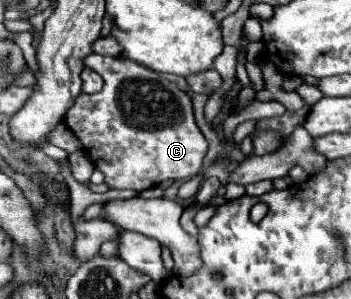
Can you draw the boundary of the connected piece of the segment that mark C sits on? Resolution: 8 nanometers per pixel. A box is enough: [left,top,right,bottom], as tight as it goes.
[66,53,208,191]

